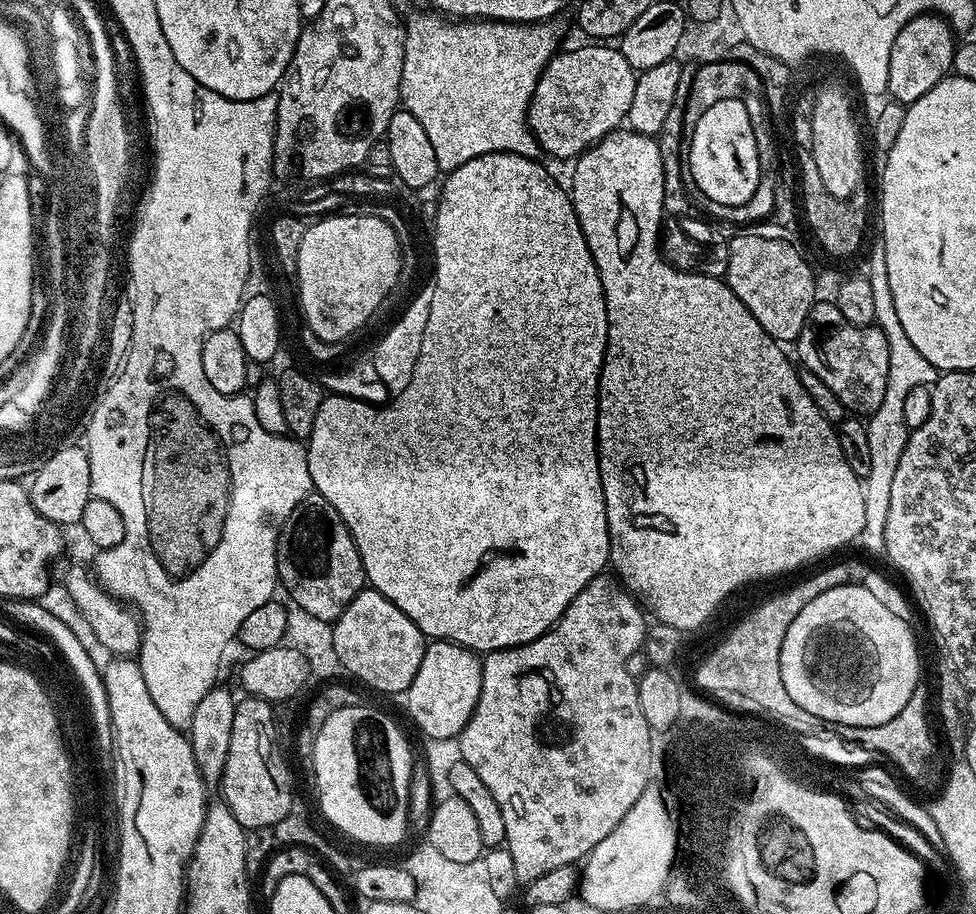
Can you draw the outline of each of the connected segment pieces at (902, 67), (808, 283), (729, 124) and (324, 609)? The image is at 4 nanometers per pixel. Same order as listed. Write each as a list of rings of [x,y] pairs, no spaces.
[[[939,14],[915,16],[913,20],[906,22],[906,26],[898,30],[898,38],[894,38],[894,46],[890,46],[887,95],[905,106],[922,98],[952,72],[952,59],[957,47],[957,37],[948,27],[948,21]]]
[[[736,236],[728,240],[728,288],[758,318],[758,326],[778,342],[794,342],[802,334],[806,318],[817,303],[814,294],[814,268],[792,244],[772,236]]]
[[[720,98],[716,101],[702,114],[687,143],[686,162],[693,174],[695,190],[714,202],[732,207],[742,206],[755,193],[762,171],[748,104],[743,99]]]
[[[309,494],[286,518],[276,539],[276,574],[287,595],[302,610],[334,622],[365,587],[366,577],[360,551],[346,522],[319,494]]]

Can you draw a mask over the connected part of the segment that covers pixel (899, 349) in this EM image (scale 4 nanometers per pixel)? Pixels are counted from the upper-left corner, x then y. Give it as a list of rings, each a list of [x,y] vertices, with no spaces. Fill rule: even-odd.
[[[876,242],[869,250],[866,275],[870,290],[874,294],[875,327],[880,328],[882,334],[886,334],[886,342],[890,346],[890,370],[886,374],[886,394],[882,398],[882,406],[871,412],[866,420],[870,441],[870,474],[862,478],[866,515],[858,544],[868,552],[880,554],[884,551],[886,518],[890,518],[890,489],[894,487],[894,474],[898,471],[898,461],[902,458],[902,450],[906,450],[910,435],[902,409],[906,407],[910,390],[927,388],[936,383],[938,369],[926,362],[926,358],[922,358],[918,350],[914,350],[914,342],[910,342],[910,338],[906,338],[906,330],[902,330],[898,310],[894,310],[894,294],[890,294],[890,274],[886,274],[886,250],[883,243]]]

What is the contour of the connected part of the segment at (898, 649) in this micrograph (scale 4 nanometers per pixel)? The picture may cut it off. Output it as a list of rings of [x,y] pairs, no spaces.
[[[862,584],[834,586],[818,594],[814,602],[802,606],[798,618],[794,618],[790,630],[786,630],[786,642],[782,642],[780,677],[786,694],[790,694],[806,714],[814,714],[814,718],[825,725],[874,727],[887,723],[906,706],[916,684],[922,680],[916,636],[904,619],[901,613],[878,602]]]

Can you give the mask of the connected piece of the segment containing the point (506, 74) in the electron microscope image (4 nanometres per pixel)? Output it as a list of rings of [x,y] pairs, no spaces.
[[[435,10],[427,11],[407,17],[404,26],[400,99],[403,111],[414,114],[414,118],[422,122],[422,130],[426,130],[434,146],[441,173],[450,173],[470,162],[470,158],[491,152],[539,157],[540,143],[528,131],[528,100],[542,70],[558,51],[553,25],[548,22],[508,24],[505,20],[466,20],[449,18]]]

